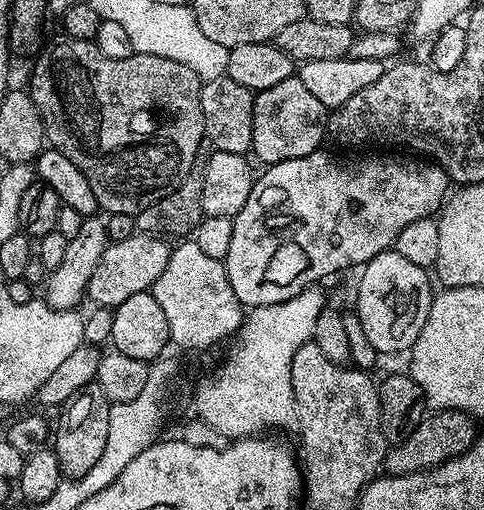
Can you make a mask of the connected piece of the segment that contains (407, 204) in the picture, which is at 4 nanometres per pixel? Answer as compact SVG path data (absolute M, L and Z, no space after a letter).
M320 148L304 158L270 163L264 169L267 171L260 178L258 175L252 181L249 200L245 200L245 208L241 208L241 212L237 212L237 216L233 219L233 238L229 240L228 254L222 260L223 266L227 269L229 284L244 308L268 306L269 304L277 304L281 300L289 300L301 293L306 286L322 283L324 281L322 278L327 278L330 274L337 273L338 270L347 270L350 266L362 267L369 260L373 260L373 256L392 249L401 228L413 224L413 220L432 217L444 205L445 199L448 197L448 176L440 166L436 166L430 160L420 160L415 156L394 158L391 154L379 154L376 158L338 158L337 155L326 154L325 151L326 149Z

